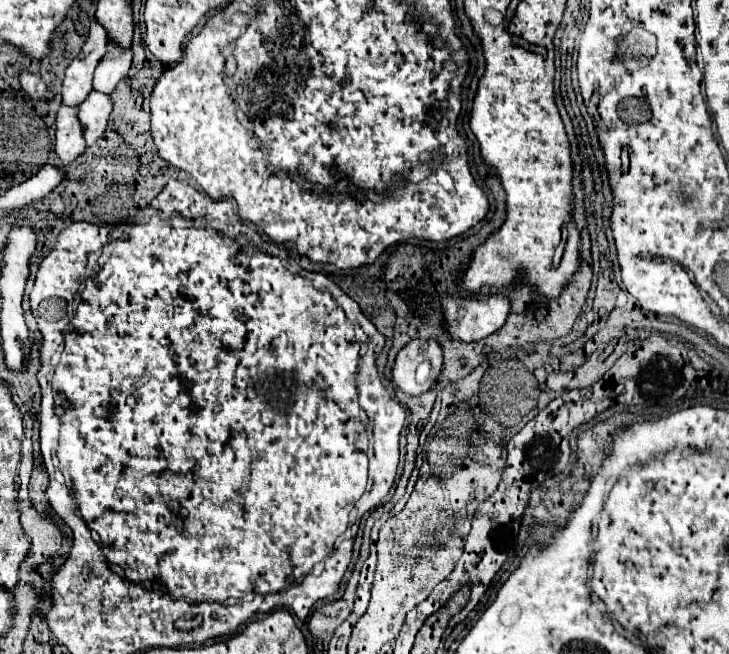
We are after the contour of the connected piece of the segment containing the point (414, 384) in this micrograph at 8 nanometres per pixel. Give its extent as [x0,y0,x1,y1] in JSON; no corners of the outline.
[392,339,444,395]

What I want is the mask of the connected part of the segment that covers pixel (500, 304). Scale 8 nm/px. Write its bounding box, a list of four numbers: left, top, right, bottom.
[442,295,510,342]

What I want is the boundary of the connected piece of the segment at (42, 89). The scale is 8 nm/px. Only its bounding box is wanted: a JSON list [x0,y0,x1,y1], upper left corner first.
[20,71,48,103]

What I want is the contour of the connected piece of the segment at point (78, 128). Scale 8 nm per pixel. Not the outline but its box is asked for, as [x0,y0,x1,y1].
[56,105,86,165]

